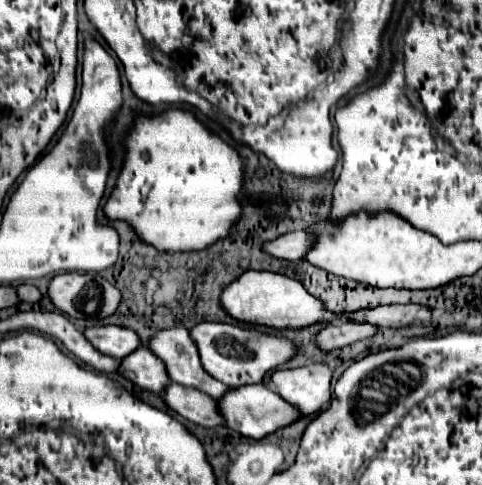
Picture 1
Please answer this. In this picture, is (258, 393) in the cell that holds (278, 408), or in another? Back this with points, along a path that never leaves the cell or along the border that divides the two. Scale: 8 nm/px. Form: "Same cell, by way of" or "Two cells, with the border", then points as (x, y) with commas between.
Same cell, by way of (269, 397)

